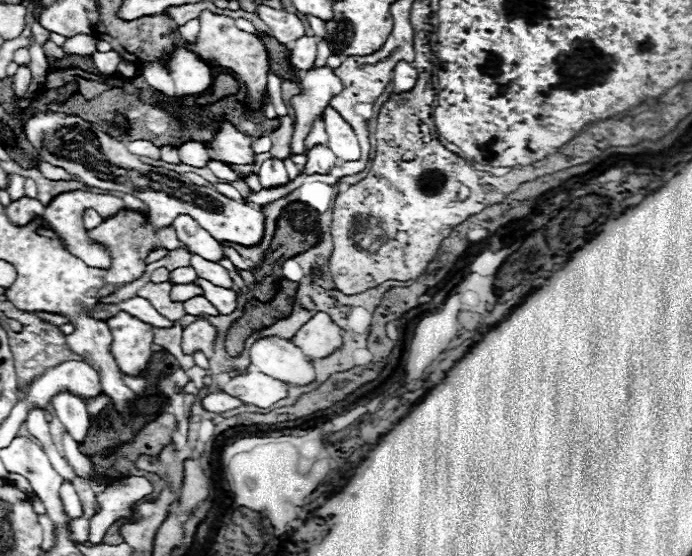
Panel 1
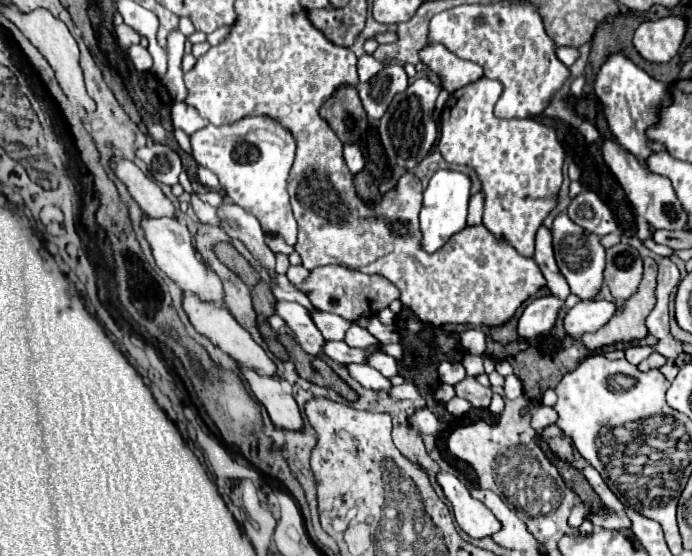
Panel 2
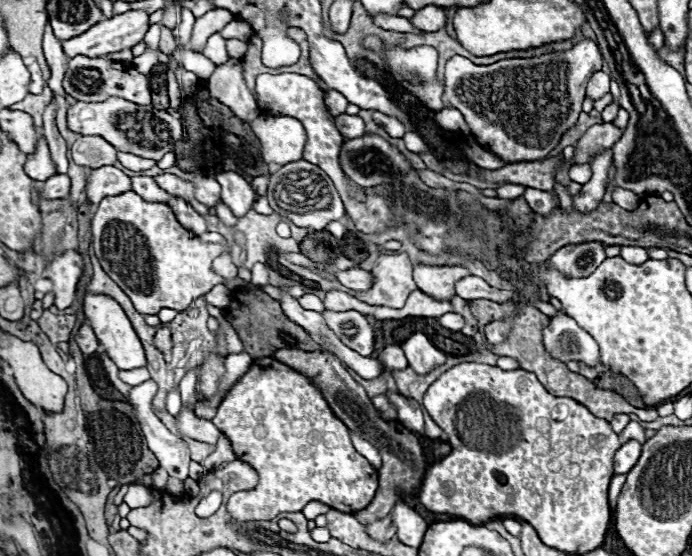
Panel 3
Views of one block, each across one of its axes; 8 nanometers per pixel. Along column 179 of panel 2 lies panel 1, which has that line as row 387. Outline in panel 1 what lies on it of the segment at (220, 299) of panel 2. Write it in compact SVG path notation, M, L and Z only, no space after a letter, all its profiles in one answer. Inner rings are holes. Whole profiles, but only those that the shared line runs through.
M256 370L230 378L230 382L222 386L222 390L230 396L236 396L244 404L254 404L260 408L270 408L274 402L286 396L286 384L282 380L270 378Z

